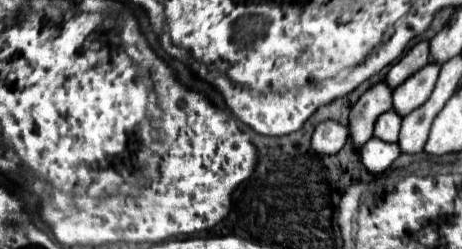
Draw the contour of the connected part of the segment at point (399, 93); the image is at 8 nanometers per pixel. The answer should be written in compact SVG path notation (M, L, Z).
M428 63L418 75L412 75L406 83L398 85L392 93L392 105L394 111L400 117L406 117L414 109L418 109L422 103L428 101L436 79L438 79L440 67L434 67L434 63Z

